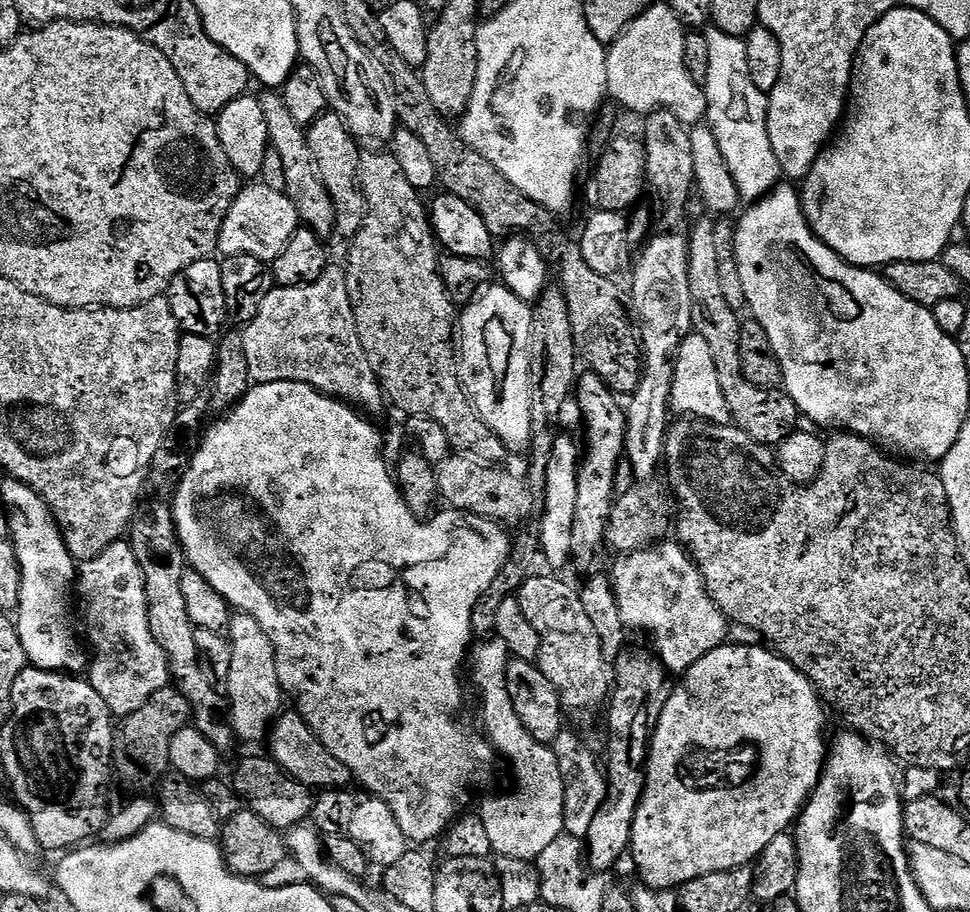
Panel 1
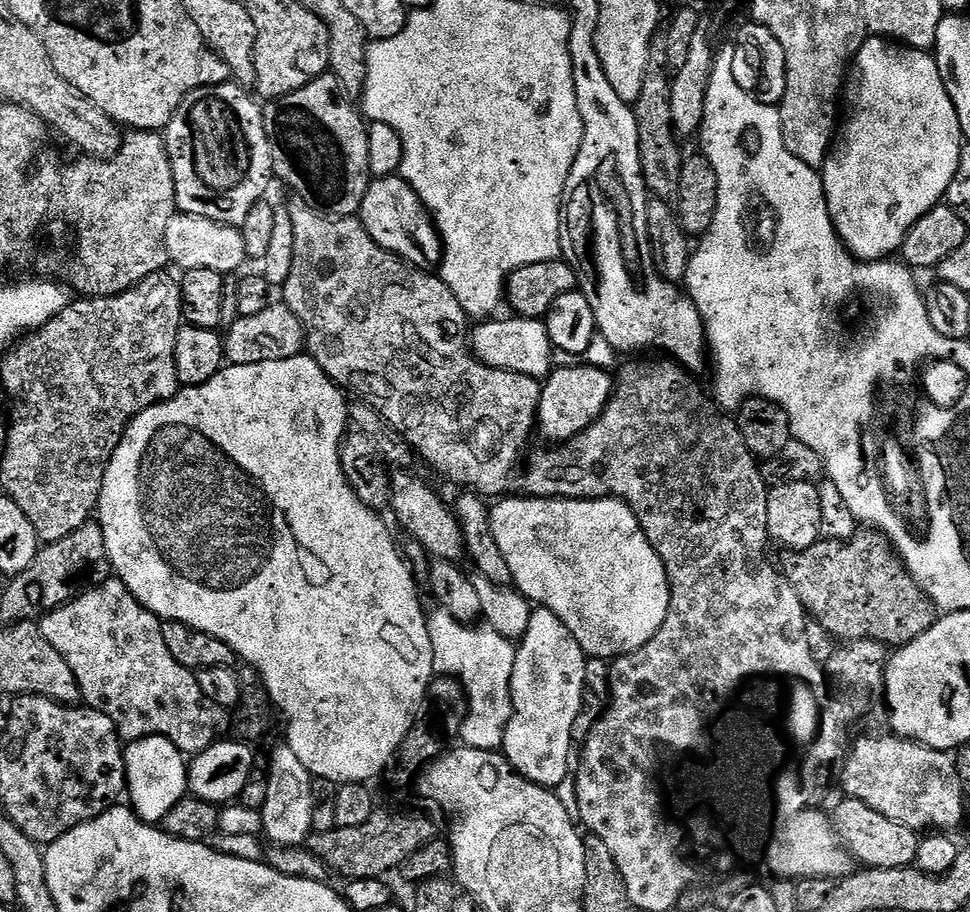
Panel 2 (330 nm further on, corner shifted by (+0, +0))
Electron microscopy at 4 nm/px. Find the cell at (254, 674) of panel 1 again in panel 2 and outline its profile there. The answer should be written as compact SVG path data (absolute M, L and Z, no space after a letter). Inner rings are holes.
M286 742L272 752L272 761L268 764L266 776L267 790L264 798L262 815L264 817L263 835L269 836L267 839L273 844L285 844L291 848L303 845L308 837L312 835L314 829L312 822L318 807L316 792L312 789L314 778L306 766L302 766L298 754L290 750Z

